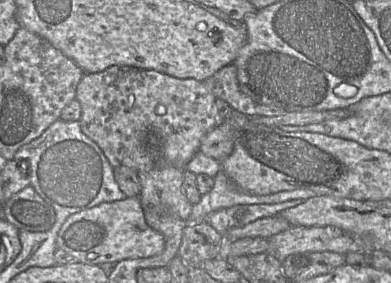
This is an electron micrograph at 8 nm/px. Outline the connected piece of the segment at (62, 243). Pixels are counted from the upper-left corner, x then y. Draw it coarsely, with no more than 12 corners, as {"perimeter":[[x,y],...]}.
{"perimeter":[[139,197],[70,215],[56,247],[75,262],[158,255]]}

